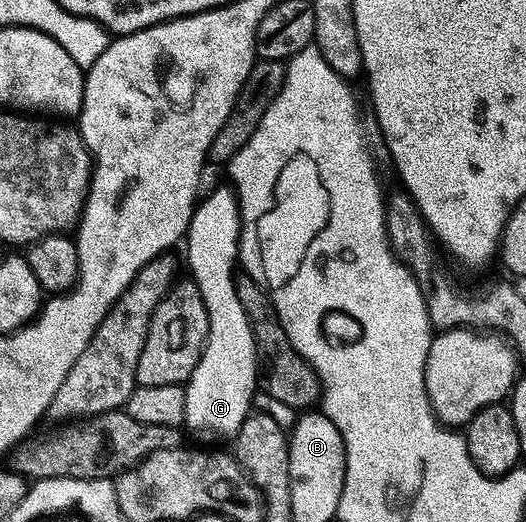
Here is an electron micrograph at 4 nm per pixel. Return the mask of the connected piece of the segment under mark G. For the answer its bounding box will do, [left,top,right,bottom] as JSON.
[184,186,259,441]

